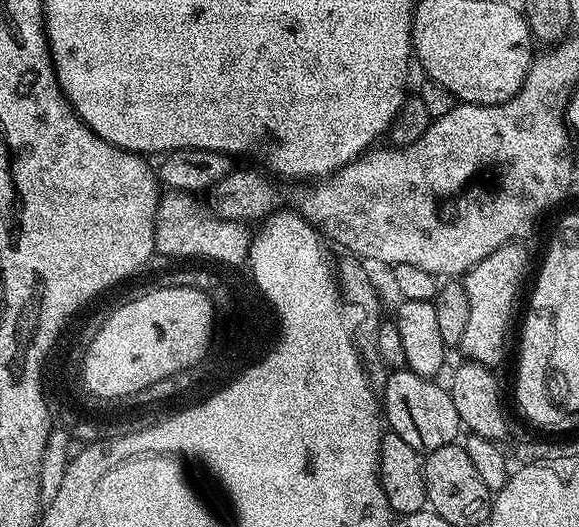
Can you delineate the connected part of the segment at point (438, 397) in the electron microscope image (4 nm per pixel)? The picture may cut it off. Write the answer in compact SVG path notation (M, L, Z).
M399 367L395 373L386 378L381 389L381 409L385 414L385 421L389 424L390 432L396 433L409 447L418 449L420 454L426 455L437 447L445 447L456 440L461 433L457 407L453 407L453 399L446 388L438 384L438 380L422 377L412 369Z

